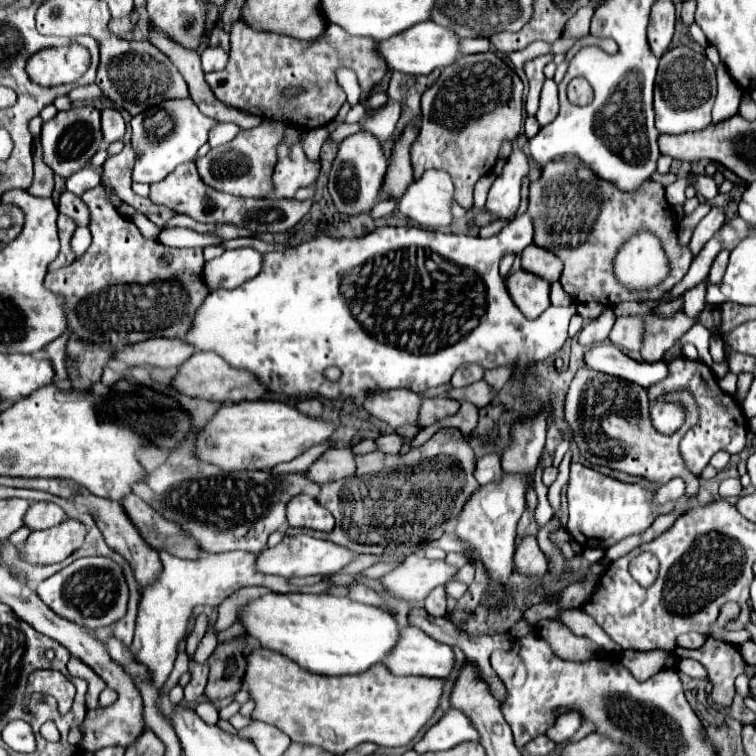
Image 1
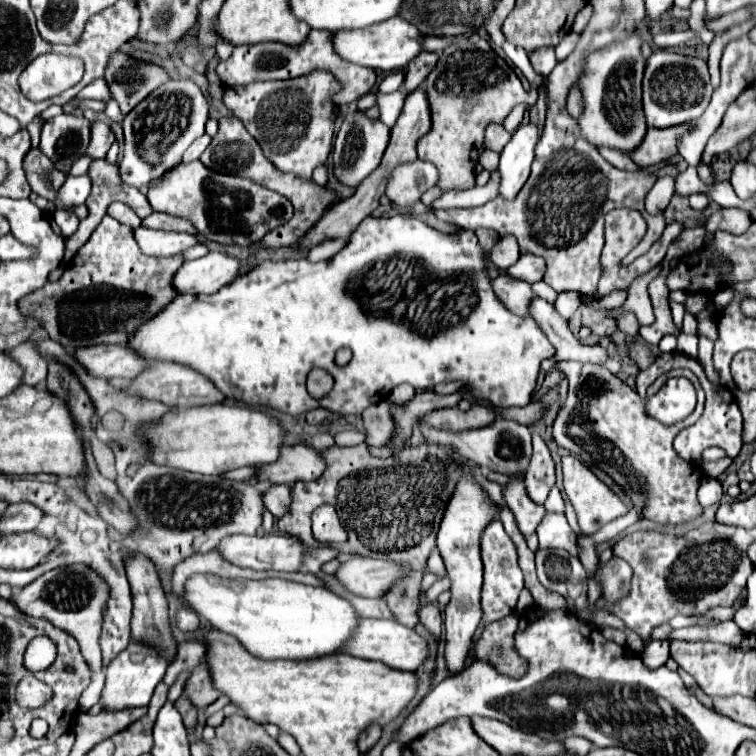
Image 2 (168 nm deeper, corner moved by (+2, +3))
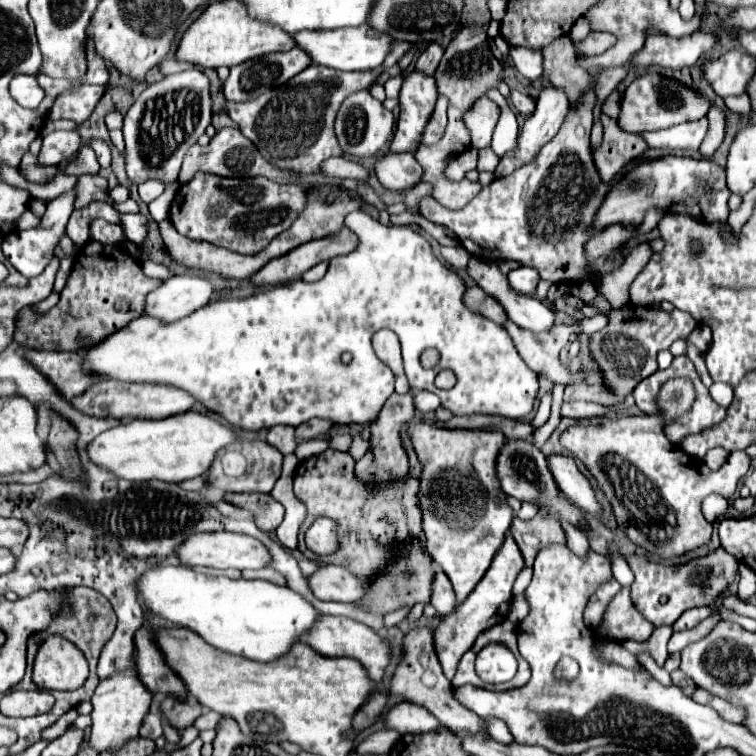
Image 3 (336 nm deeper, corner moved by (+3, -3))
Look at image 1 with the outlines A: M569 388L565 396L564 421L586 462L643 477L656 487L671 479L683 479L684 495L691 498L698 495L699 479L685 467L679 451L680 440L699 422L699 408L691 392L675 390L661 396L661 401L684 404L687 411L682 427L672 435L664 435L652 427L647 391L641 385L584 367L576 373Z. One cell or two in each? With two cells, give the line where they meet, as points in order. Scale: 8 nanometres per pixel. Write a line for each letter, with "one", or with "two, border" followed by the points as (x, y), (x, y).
A: one

